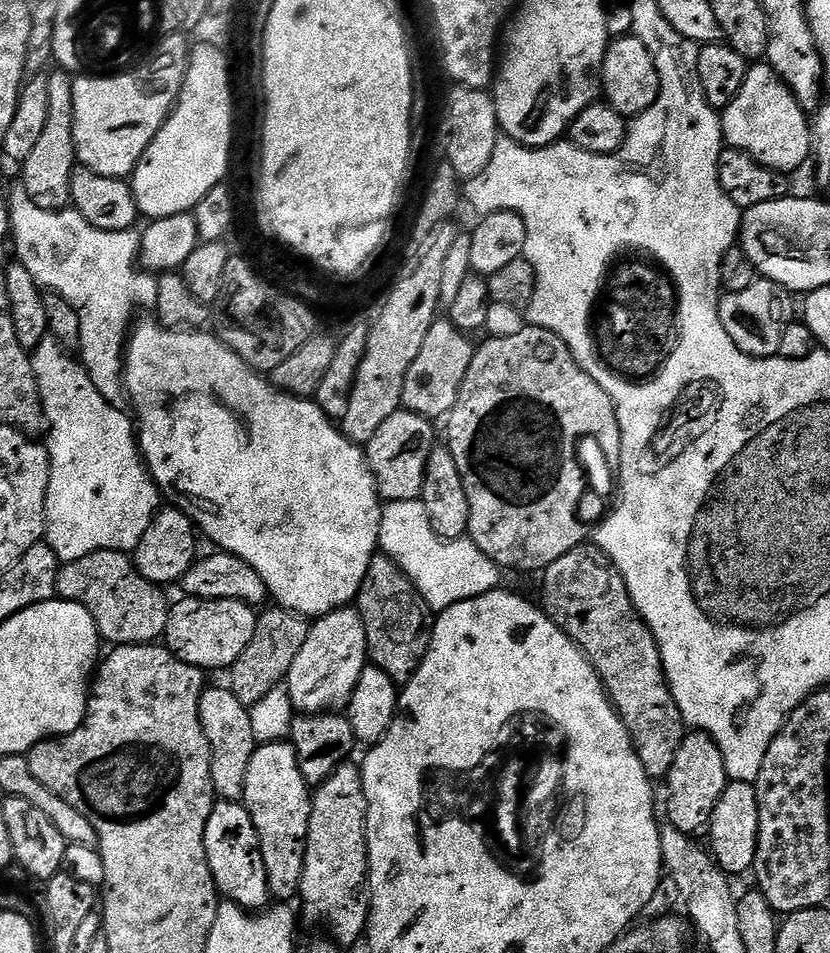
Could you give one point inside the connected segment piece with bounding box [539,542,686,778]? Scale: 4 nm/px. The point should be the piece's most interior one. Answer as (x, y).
(584, 594)

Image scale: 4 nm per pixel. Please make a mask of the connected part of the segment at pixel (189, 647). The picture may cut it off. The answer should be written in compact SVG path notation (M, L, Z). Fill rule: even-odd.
M180 598L168 609L168 625L164 631L163 639L166 646L182 662L186 662L195 668L211 670L211 668L231 669L232 663L250 646L250 638L254 638L254 626L257 613L253 605L244 604L241 600L193 600Z

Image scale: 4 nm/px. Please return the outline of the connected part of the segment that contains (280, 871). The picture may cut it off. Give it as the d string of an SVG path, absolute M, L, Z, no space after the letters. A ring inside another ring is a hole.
M291 743L262 744L250 758L244 783L244 808L254 822L266 866L268 895L276 902L295 901L300 894L306 858L306 838L310 830L312 792L298 770L298 758Z

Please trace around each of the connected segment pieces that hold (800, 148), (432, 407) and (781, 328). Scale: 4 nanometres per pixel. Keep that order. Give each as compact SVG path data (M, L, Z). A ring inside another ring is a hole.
M767 62L749 67L738 98L722 109L722 127L727 147L750 154L762 166L776 172L792 174L807 160L809 163L814 152L809 113L798 106L798 98L794 98L786 82Z
M435 320L426 334L426 342L422 342L422 350L418 350L418 358L414 358L410 370L406 370L402 404L407 411L429 418L447 417L458 398L460 387L466 378L466 370L470 370L474 344L468 340L471 339L458 331L451 320Z
M757 278L754 286L747 290L729 292L720 297L720 321L726 326L726 334L742 350L742 354L753 356L755 360L779 357L780 347L784 344L784 335L792 324L792 315L798 308L792 305L793 293L772 280Z

